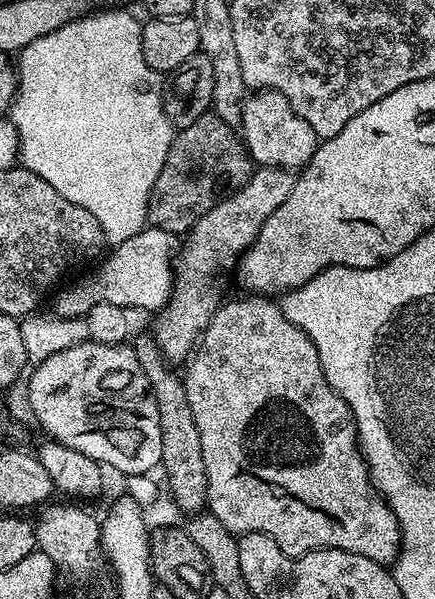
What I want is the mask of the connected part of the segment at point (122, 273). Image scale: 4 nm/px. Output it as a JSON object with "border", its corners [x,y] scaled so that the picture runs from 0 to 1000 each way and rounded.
{"border":[[[336,377],[331,386],[310,389],[310,396],[292,396],[292,402],[267,407],[230,434],[232,447],[216,456],[214,466],[198,472],[168,472],[161,479],[143,477],[129,487],[131,501],[120,518],[145,533],[179,534],[221,506],[253,506],[290,516],[326,513],[345,523],[368,519],[389,504],[389,492],[398,487],[398,441],[409,406],[409,394],[391,386]]]}

